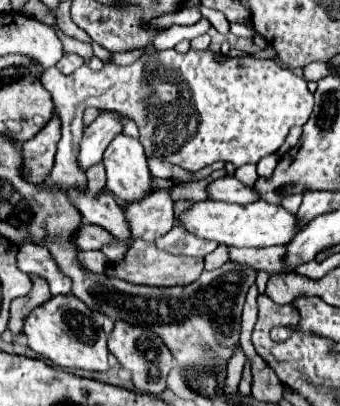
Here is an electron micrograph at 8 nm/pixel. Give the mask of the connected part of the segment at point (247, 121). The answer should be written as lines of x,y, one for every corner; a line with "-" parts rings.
177,50
149,52
131,66
105,64
101,70
81,66
69,76
61,74
53,66
45,70
45,74
41,76
41,84
49,88
53,96
63,130
63,138
57,146
55,166
45,182
51,188
61,188
61,192
65,194
69,188
81,188
83,192
87,192
85,172
77,168
77,144
81,142
83,132
81,118
85,108
89,106
107,108
107,100
109,110
123,112
135,120
141,132
139,142
143,144
147,156
167,160
189,172
197,172
217,160
231,162
237,168
247,162
257,164
263,156
275,154
285,142
291,126
303,126
313,112
313,94
307,90
307,82
301,76
295,76
289,68
279,66
275,60
255,56
237,56
225,62
215,62
213,52
209,50
189,50
187,54
179,54

